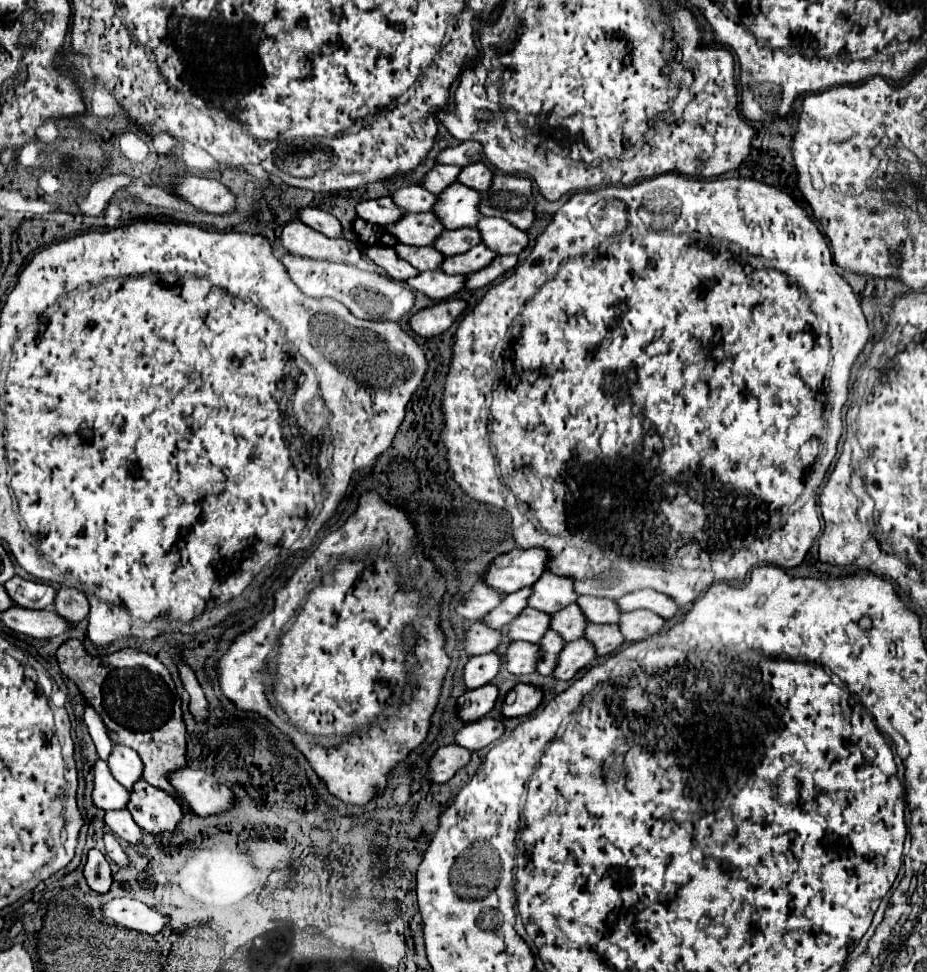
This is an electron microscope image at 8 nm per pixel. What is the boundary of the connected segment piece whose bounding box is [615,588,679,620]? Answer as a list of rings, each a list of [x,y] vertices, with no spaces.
[[[651,588],[625,594],[625,596],[617,598],[615,602],[617,602],[621,612],[633,612],[633,610],[641,610],[643,608],[643,610],[651,610],[651,612],[659,614],[665,620],[673,618],[675,612],[679,610],[679,606],[669,596],[665,596],[661,592],[655,592]]]

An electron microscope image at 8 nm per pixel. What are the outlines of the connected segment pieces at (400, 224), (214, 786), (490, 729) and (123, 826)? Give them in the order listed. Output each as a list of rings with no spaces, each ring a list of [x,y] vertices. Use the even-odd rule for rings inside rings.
[[[405,212],[395,224],[385,226],[385,230],[397,238],[401,244],[409,246],[431,246],[435,236],[443,232],[443,226],[431,212],[421,212],[421,214],[411,214]]]
[[[179,768],[167,774],[169,784],[175,788],[179,798],[199,816],[209,816],[231,808],[233,792],[229,786],[217,782],[217,778],[203,770]]]
[[[481,718],[477,722],[469,722],[465,724],[453,738],[455,746],[461,746],[469,752],[475,752],[487,744],[491,744],[493,740],[503,736],[503,724],[499,720],[493,718]]]
[[[127,808],[123,810],[107,810],[105,812],[105,824],[111,828],[115,836],[129,844],[139,844],[141,842],[141,828],[135,824],[131,812]]]

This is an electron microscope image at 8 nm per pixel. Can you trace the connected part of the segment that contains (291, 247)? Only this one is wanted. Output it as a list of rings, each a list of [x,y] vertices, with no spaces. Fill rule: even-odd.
[[[291,220],[281,230],[281,246],[297,256],[305,258],[325,258],[339,260],[347,264],[357,264],[363,254],[361,250],[345,238],[327,238],[299,220]]]

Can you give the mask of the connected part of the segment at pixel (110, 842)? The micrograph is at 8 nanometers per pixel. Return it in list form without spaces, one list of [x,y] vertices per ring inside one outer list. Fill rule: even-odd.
[[[103,834],[103,842],[105,842],[105,854],[113,862],[117,862],[119,866],[125,866],[129,862],[127,856],[125,856],[125,852],[123,852],[123,848],[121,848],[121,844],[115,840],[113,834]]]

